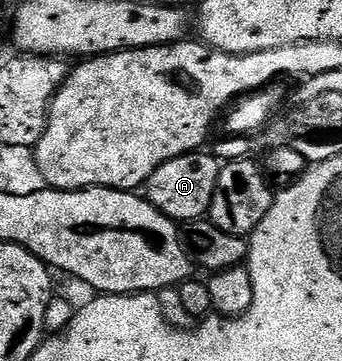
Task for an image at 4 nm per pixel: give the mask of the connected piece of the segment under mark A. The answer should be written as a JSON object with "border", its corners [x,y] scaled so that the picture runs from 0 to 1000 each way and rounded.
{"border":[[[591,413],[561,418],[550,429],[529,429],[468,457],[468,468],[456,468],[421,510],[424,548],[436,551],[439,565],[468,593],[509,609],[512,620],[570,618],[576,607],[611,598],[652,454],[635,427],[599,429],[596,421]]]}

